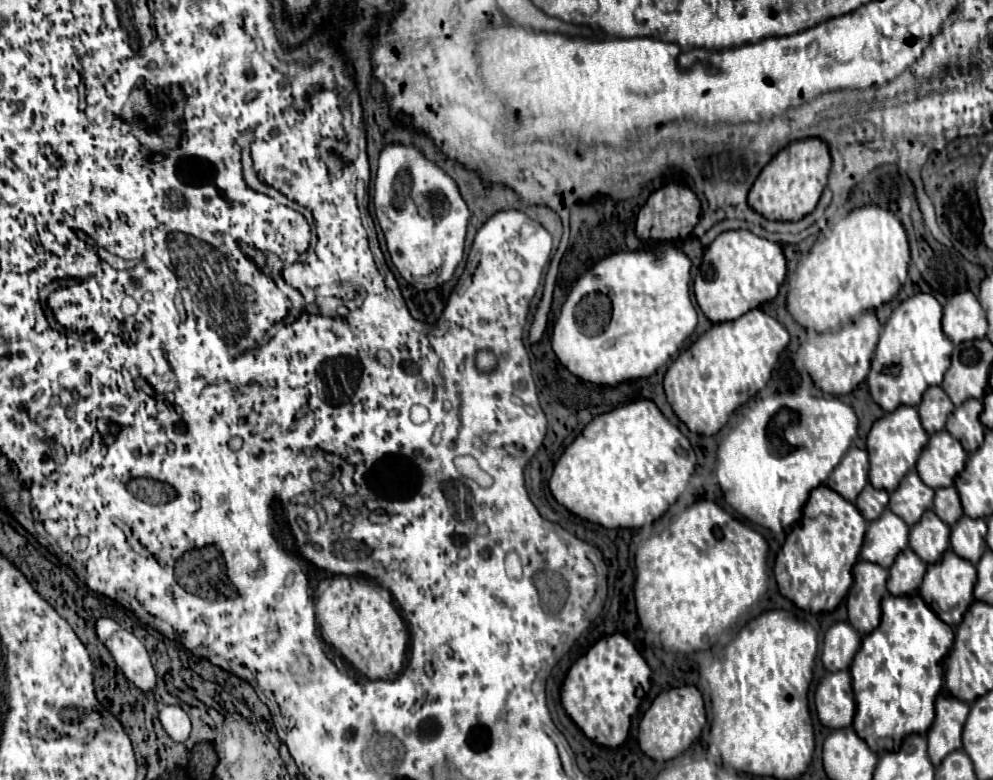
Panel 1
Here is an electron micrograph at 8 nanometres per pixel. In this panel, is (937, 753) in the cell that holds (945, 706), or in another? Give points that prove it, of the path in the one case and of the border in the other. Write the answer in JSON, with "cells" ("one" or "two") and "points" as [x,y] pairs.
{"cells":"one","points":[[941,710]]}

